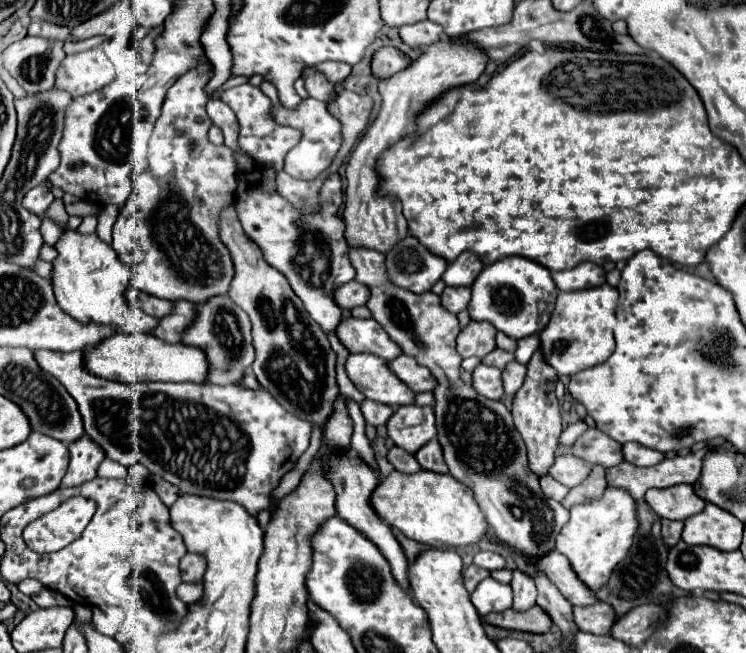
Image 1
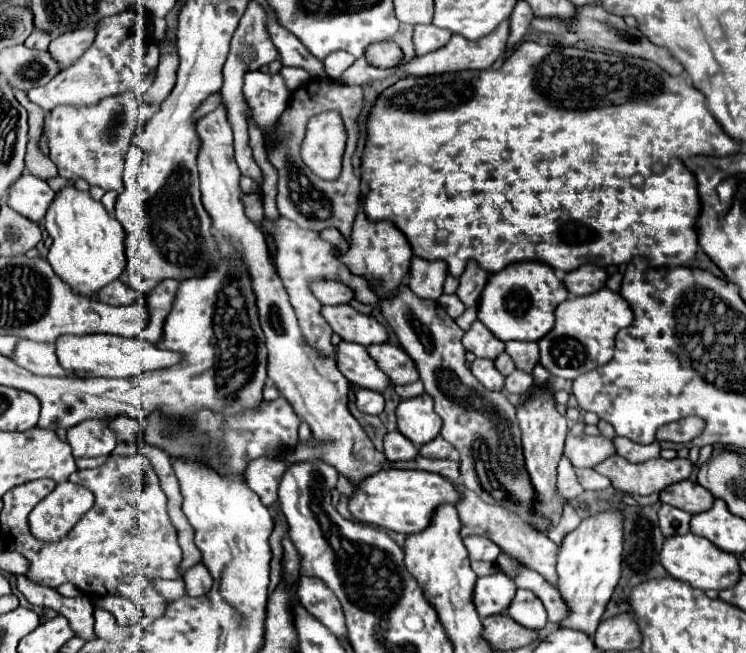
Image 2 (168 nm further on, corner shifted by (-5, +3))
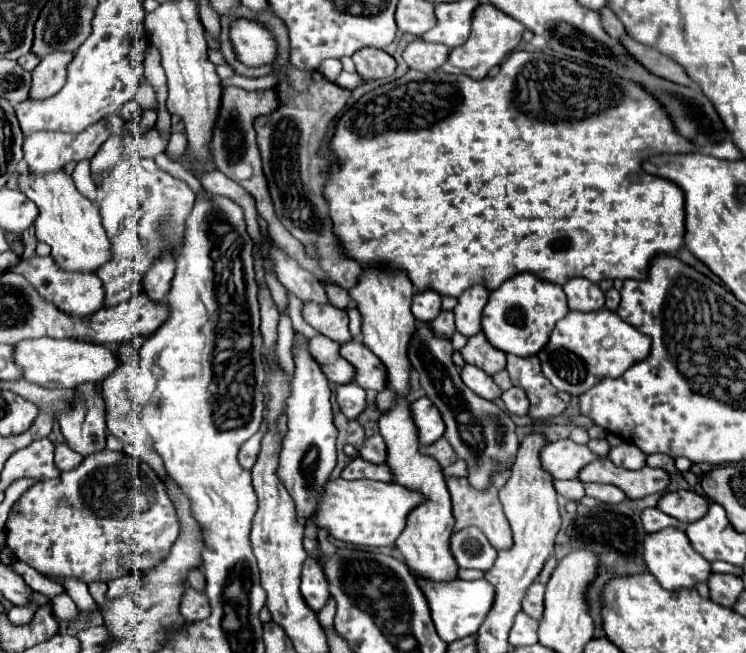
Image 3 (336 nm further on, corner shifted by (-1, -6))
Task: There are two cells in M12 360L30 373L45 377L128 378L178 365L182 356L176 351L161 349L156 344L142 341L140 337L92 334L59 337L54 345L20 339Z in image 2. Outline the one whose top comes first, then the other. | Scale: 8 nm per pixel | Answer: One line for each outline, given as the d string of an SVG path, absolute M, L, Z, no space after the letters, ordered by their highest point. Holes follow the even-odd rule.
M92 334L83 336L63 336L54 343L59 364L68 372L76 373L82 378L128 378L139 376L146 371L156 371L178 365L182 356L176 351L161 349L156 344L140 340L140 337L123 337L110 334Z
M20 339L13 351L12 360L16 365L27 369L34 375L45 377L78 378L76 373L68 372L59 364L55 345L36 343L28 339Z

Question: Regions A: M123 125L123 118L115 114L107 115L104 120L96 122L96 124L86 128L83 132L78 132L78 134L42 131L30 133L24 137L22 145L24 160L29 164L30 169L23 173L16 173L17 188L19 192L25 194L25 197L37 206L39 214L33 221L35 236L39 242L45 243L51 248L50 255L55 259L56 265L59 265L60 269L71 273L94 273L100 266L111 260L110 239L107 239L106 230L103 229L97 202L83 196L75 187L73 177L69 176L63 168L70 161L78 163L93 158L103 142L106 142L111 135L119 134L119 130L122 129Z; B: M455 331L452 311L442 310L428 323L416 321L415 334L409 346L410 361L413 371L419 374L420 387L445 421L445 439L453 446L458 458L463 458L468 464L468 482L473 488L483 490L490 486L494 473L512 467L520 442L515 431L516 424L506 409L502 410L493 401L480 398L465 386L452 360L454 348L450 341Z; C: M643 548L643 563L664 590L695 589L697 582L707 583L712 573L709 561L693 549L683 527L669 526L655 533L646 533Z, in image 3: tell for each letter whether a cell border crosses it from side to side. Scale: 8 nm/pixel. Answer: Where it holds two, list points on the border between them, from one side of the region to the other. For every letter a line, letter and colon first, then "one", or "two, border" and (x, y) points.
A: two, border (62, 169), (54, 169), (43, 173), (30, 170)
B: two, border (428, 323), (427, 325), (438, 336), (449, 341)
C: one

